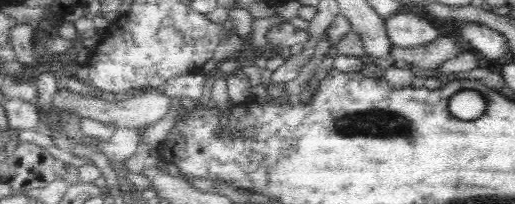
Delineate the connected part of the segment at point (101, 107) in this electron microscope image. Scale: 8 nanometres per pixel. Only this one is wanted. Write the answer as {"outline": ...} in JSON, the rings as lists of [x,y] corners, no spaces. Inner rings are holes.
{"outline":[[[55,91],[53,95],[53,108],[57,110],[67,110],[76,113],[81,117],[89,117],[104,123],[114,124],[119,128],[139,128],[157,123],[159,119],[165,117],[171,106],[171,98],[162,91],[144,91],[142,94],[132,96],[126,100],[109,102],[101,98],[83,97],[79,93],[71,91]]]}

